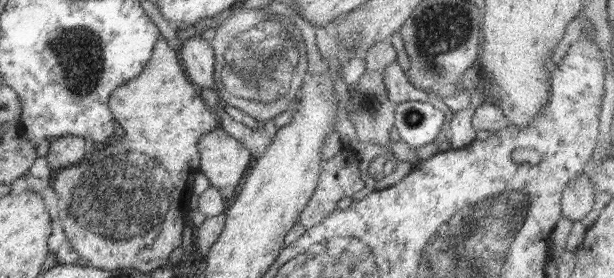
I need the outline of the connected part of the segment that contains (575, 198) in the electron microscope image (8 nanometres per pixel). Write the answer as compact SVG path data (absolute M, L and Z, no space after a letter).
M587 173L573 178L564 188L561 198L562 216L573 221L581 221L594 206L596 190Z

